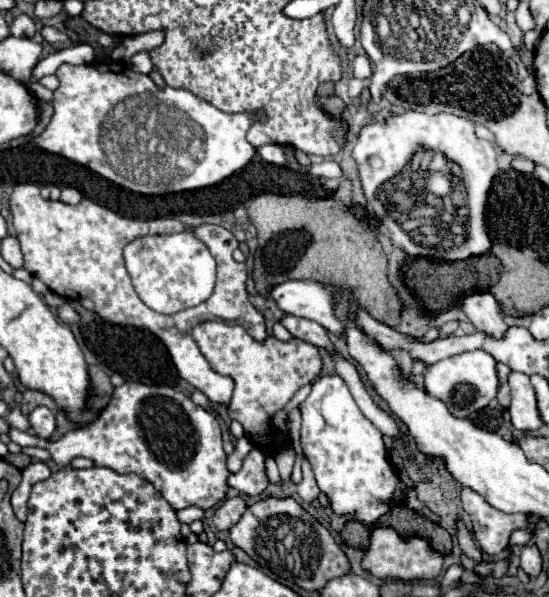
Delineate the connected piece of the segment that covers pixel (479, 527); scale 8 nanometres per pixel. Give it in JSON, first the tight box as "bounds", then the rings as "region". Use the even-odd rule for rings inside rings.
{"bounds":[461,486,529,554],"region":[[[467,486],[461,490],[461,502],[463,510],[471,516],[475,538],[487,554],[505,552],[509,548],[511,532],[523,530],[529,524],[527,514],[503,514]]]}

